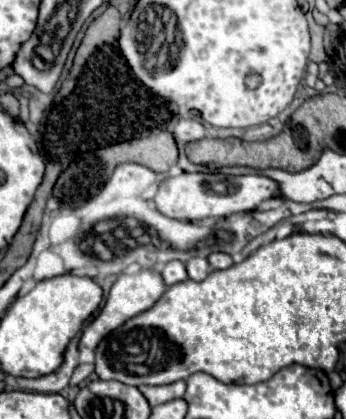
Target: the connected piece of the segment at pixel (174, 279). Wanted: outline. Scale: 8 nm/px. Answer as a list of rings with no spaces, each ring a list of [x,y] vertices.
[[[180,260],[168,262],[168,264],[164,266],[164,270],[162,270],[162,276],[164,276],[164,282],[166,282],[168,286],[178,284],[178,282],[184,282],[184,280],[188,278],[186,266],[184,266],[184,262],[180,262]]]

